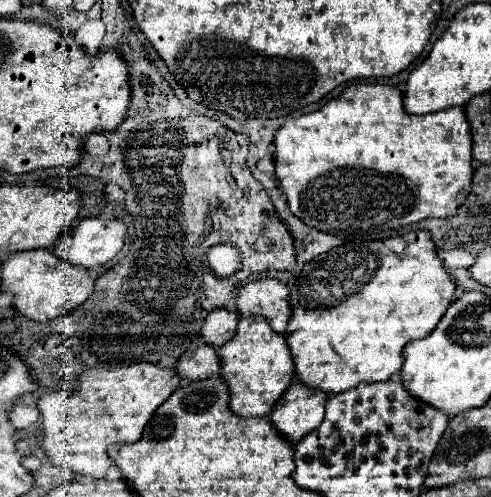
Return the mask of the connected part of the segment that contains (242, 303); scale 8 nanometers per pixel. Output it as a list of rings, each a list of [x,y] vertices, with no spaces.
[[[261,278],[239,290],[237,308],[245,314],[265,316],[275,332],[285,332],[291,320],[291,290],[277,278]]]

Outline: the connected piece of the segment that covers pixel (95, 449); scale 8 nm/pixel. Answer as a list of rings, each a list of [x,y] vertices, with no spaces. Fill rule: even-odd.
[[[133,362],[127,368],[113,370],[93,368],[83,372],[79,382],[81,386],[73,394],[57,392],[51,398],[49,392],[39,398],[37,406],[43,418],[39,442],[53,464],[91,478],[105,478],[107,472],[115,468],[107,456],[109,444],[139,440],[155,408],[181,384],[173,368],[151,362]]]

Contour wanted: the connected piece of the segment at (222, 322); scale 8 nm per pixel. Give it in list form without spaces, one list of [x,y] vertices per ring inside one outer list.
[[[217,308],[207,314],[201,336],[205,338],[205,342],[209,342],[213,346],[221,346],[235,336],[239,320],[241,320],[239,312],[233,312],[227,308]]]

